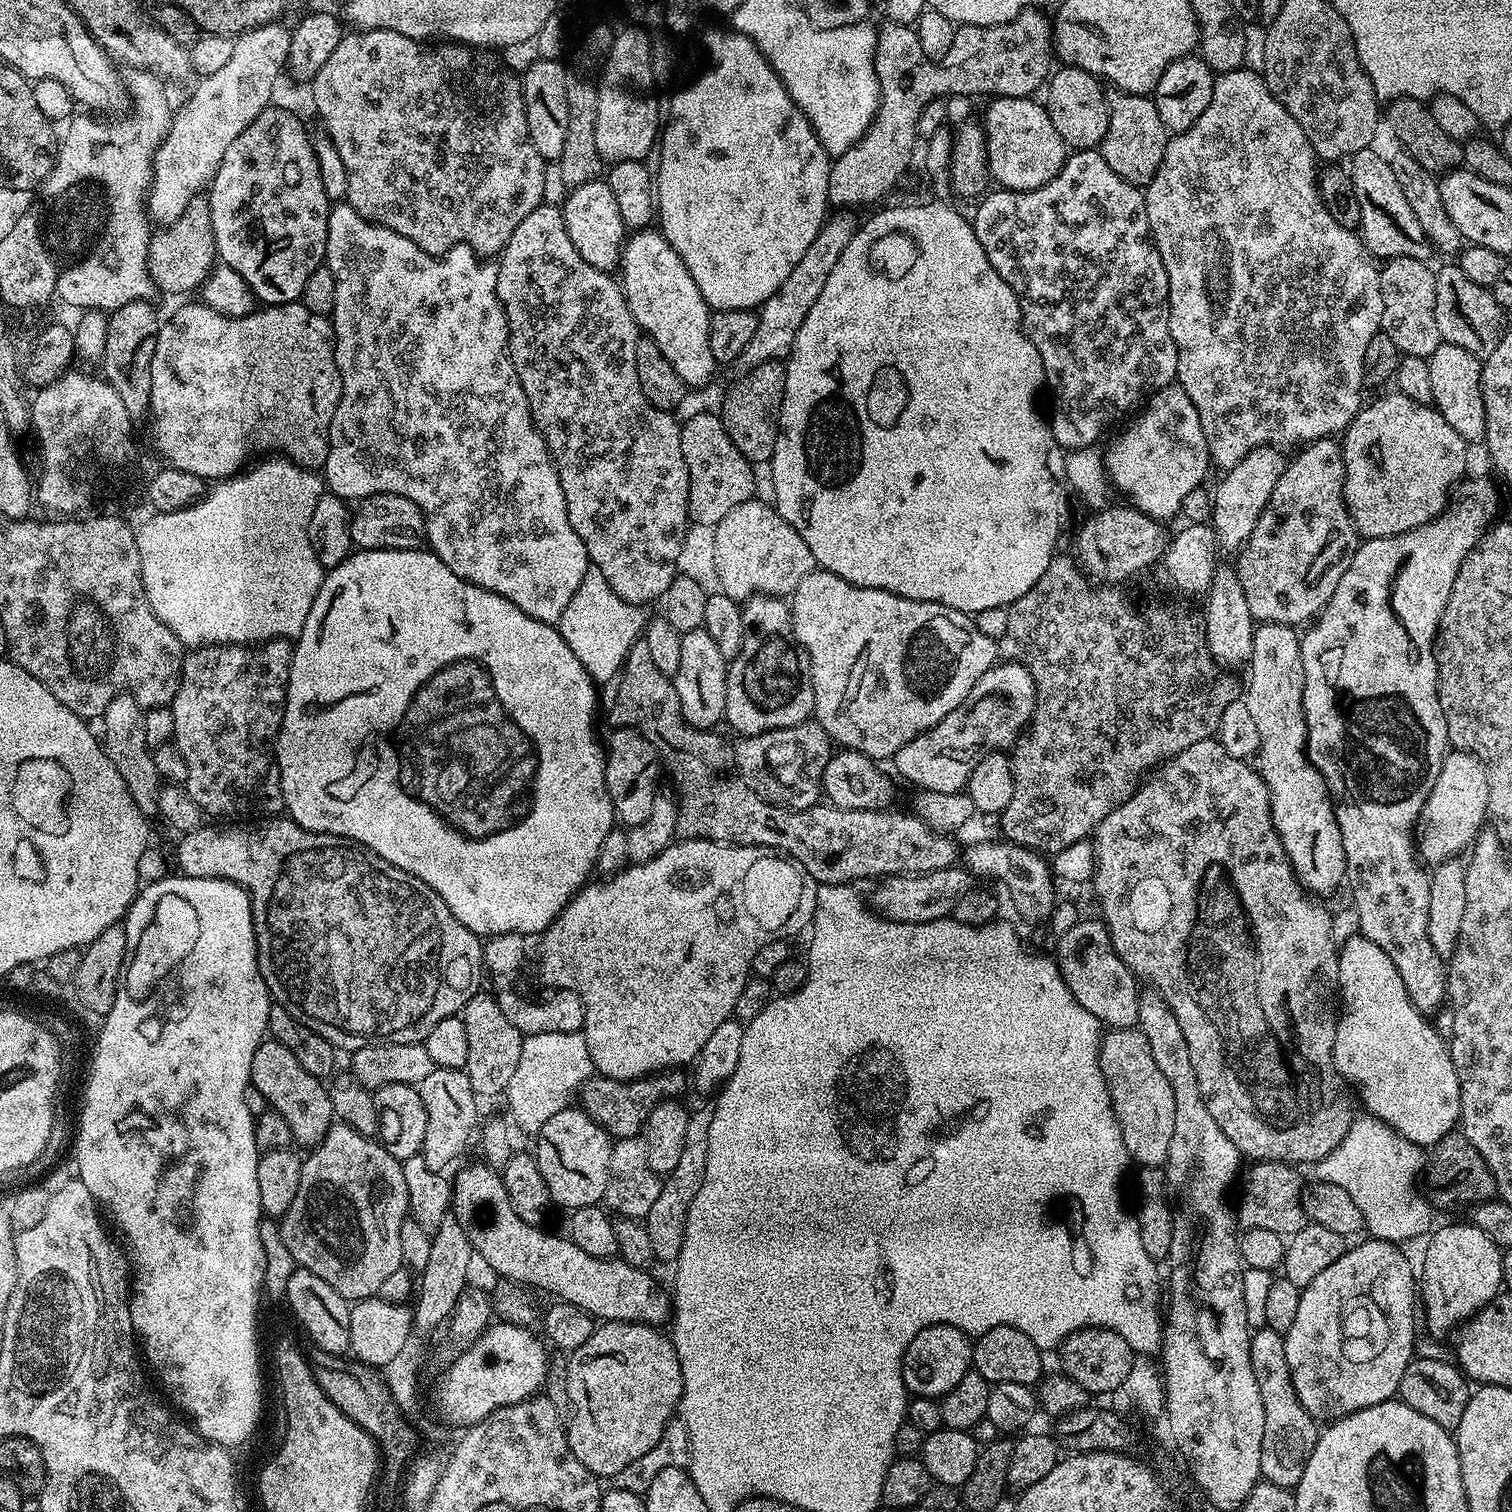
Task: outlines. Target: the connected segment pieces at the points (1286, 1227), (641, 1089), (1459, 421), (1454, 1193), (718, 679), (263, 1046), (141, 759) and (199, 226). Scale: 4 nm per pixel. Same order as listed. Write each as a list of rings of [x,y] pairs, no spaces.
[[[1261,1160],[1251,1166],[1253,1168],[1248,1172],[1248,1181],[1242,1184],[1238,1196],[1239,1223],[1244,1228],[1274,1230],[1285,1238],[1302,1230],[1306,1223],[1306,1185],[1300,1181],[1300,1176],[1296,1173],[1299,1171],[1291,1164],[1280,1164],[1276,1160]]]
[[[665,1070],[651,1076],[641,1076],[639,1080],[612,1080],[609,1076],[593,1074],[582,1086],[584,1096],[583,1111],[587,1112],[589,1120],[602,1126],[613,1138],[638,1136],[643,1133],[648,1116],[658,1106],[660,1101],[679,1097],[684,1088],[683,1071]]]
[[[1441,342],[1438,350],[1427,357],[1428,377],[1430,378],[1430,390],[1432,391],[1432,404],[1436,411],[1458,430],[1458,434],[1466,442],[1483,441],[1486,430],[1486,406],[1482,394],[1481,361],[1474,354],[1462,350],[1462,346],[1445,344]]]
[[[1456,1130],[1431,1145],[1426,1156],[1426,1176],[1427,1172],[1428,1184],[1432,1187],[1430,1200],[1437,1209],[1438,1207],[1467,1209],[1471,1205],[1482,1204],[1497,1195],[1496,1179],[1490,1166],[1482,1158],[1482,1154],[1474,1150],[1472,1143]]]
[[[705,627],[695,628],[683,633],[680,638],[680,649],[682,650],[681,661],[674,677],[678,702],[682,706],[682,714],[690,726],[701,730],[712,730],[717,727],[716,723],[724,720],[726,710],[726,682],[728,681],[729,661],[725,660],[722,650],[718,650],[714,638],[710,638],[708,629]]]
[[[265,1038],[252,1055],[251,1087],[257,1088],[264,1096],[267,1107],[271,1111],[282,1114],[292,1131],[293,1141],[297,1145],[315,1146],[328,1132],[334,1123],[332,1103],[325,1081],[314,1078],[314,1074],[306,1074],[298,1058],[286,1050],[278,1041]]]
[[[125,690],[115,696],[106,706],[102,717],[104,723],[104,736],[102,732],[102,743],[104,753],[114,762],[114,770],[122,774],[134,802],[140,807],[145,817],[152,818],[157,815],[156,797],[158,787],[161,785],[161,778],[154,770],[152,753],[146,742],[144,733],[144,717],[142,709],[132,697],[131,692]]]
[[[196,195],[173,224],[151,233],[146,267],[148,277],[161,293],[192,292],[195,288],[197,291],[217,264],[218,257],[210,222],[210,208],[203,195]]]

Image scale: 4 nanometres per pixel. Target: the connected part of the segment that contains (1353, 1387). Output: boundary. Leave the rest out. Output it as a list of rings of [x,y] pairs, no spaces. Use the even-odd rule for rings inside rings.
[[[1364,1238],[1359,1242],[1361,1244],[1356,1244],[1349,1247],[1342,1254],[1342,1258],[1338,1258],[1338,1262],[1333,1262],[1331,1266],[1326,1266],[1326,1270],[1322,1270],[1322,1274],[1318,1274],[1318,1278],[1314,1278],[1314,1282],[1310,1282],[1305,1286],[1305,1288],[1301,1291],[1300,1301],[1298,1302],[1298,1314],[1294,1317],[1294,1326],[1290,1326],[1290,1330],[1286,1333],[1283,1333],[1284,1338],[1284,1353],[1286,1354],[1286,1366],[1290,1368],[1290,1378],[1292,1379],[1292,1385],[1294,1386],[1294,1390],[1298,1394],[1298,1402],[1302,1402],[1302,1406],[1308,1411],[1308,1413],[1317,1418],[1323,1418],[1325,1416],[1325,1421],[1332,1422],[1337,1418],[1342,1416],[1349,1416],[1350,1413],[1358,1411],[1360,1408],[1369,1408],[1370,1406],[1374,1406],[1375,1404],[1381,1404],[1382,1402],[1386,1402],[1387,1400],[1393,1399],[1399,1393],[1400,1383],[1402,1382],[1402,1374],[1406,1374],[1406,1366],[1412,1359],[1414,1358],[1414,1353],[1412,1352],[1416,1348],[1416,1316],[1418,1320],[1418,1280],[1414,1275],[1414,1268],[1412,1272],[1412,1264],[1410,1261],[1404,1257],[1403,1247],[1397,1246],[1393,1241],[1390,1240],[1377,1240],[1375,1238]]]

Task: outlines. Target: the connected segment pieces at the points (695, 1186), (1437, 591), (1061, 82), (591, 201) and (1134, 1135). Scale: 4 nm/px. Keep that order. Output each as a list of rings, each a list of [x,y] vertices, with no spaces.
[[[692,1108],[686,1122],[686,1146],[682,1146],[682,1158],[674,1170],[663,1177],[658,1202],[654,1202],[646,1217],[646,1224],[654,1233],[655,1259],[675,1261],[685,1238],[686,1218],[694,1198],[704,1181],[706,1170],[706,1150],[710,1146],[710,1122],[712,1108]]]
[[[1465,479],[1455,489],[1454,499],[1430,523],[1423,524],[1414,530],[1403,532],[1397,536],[1374,538],[1373,540],[1365,539],[1363,541],[1364,545],[1357,552],[1353,551],[1351,553],[1352,561],[1350,566],[1346,570],[1346,574],[1342,574],[1342,582],[1329,598],[1324,611],[1320,613],[1315,623],[1307,629],[1309,632],[1300,636],[1300,657],[1304,667],[1304,717],[1308,727],[1307,754],[1312,761],[1312,765],[1320,771],[1322,778],[1328,783],[1328,795],[1332,797],[1336,809],[1336,821],[1338,822],[1338,830],[1342,834],[1342,846],[1344,847],[1346,866],[1348,867],[1346,876],[1350,884],[1352,880],[1352,900],[1350,900],[1350,904],[1351,907],[1356,909],[1360,919],[1358,932],[1367,940],[1382,946],[1382,950],[1386,950],[1390,962],[1394,962],[1394,970],[1398,970],[1398,974],[1406,986],[1406,994],[1412,999],[1412,1005],[1419,1012],[1425,1014],[1431,1014],[1440,1003],[1443,1005],[1446,1000],[1446,964],[1438,954],[1438,950],[1434,950],[1434,942],[1430,942],[1430,930],[1428,929],[1428,923],[1430,922],[1429,873],[1425,871],[1418,859],[1414,843],[1414,833],[1417,831],[1418,821],[1424,811],[1424,803],[1438,778],[1438,774],[1442,770],[1442,762],[1450,748],[1446,718],[1442,710],[1440,689],[1438,687],[1440,669],[1438,667],[1436,647],[1440,631],[1440,619],[1448,605],[1448,599],[1454,586],[1454,578],[1458,576],[1458,570],[1462,566],[1462,562],[1476,549],[1484,533],[1488,531],[1493,521],[1499,517],[1496,515],[1500,512],[1501,489],[1499,487],[1496,489],[1488,480],[1467,480]]]
[[[1064,66],[1061,69],[1058,72],[1053,71],[1046,81],[1048,98],[1052,102],[1048,101],[1046,107],[1054,122],[1054,130],[1058,130],[1058,134],[1069,149],[1095,149],[1106,138],[1110,126],[1105,85],[1081,68]]]
[[[599,179],[571,189],[567,194],[568,201],[562,204],[562,211],[566,222],[566,234],[570,234],[574,250],[578,250],[578,254],[582,254],[582,258],[590,262],[590,266],[611,273],[619,265],[626,239],[626,229],[622,222],[622,214],[618,214],[614,190],[610,190],[610,186],[603,179]]]
[[[1136,1028],[1105,1031],[1100,1042],[1100,1069],[1108,1081],[1112,1108],[1129,1157],[1144,1168],[1167,1165],[1170,1142],[1174,1138],[1174,1090],[1166,1082],[1166,1074],[1158,1070],[1146,1038]]]

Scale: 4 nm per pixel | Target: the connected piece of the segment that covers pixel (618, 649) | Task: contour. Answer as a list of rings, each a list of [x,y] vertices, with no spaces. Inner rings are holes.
[[[591,566],[582,578],[582,586],[578,586],[574,598],[570,598],[570,606],[566,606],[558,621],[562,638],[568,643],[570,650],[574,650],[578,662],[582,662],[582,666],[596,682],[615,681],[619,677],[624,661],[636,645],[632,638],[636,625],[637,618],[632,615],[629,605],[620,600],[614,590],[610,590],[606,578],[602,578],[602,570]]]

